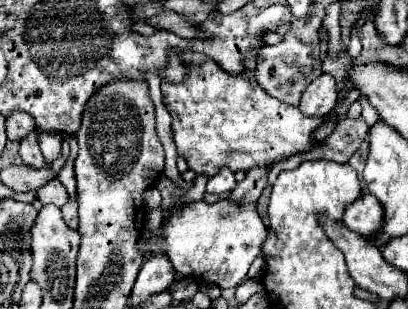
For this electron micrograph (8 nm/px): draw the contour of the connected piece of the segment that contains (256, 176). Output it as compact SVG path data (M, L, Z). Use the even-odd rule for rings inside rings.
M259 167L255 171L249 171L245 181L237 183L237 187L233 189L229 201L237 203L237 205L241 205L241 203L257 203L263 187L267 185L267 171L269 171L269 167Z

